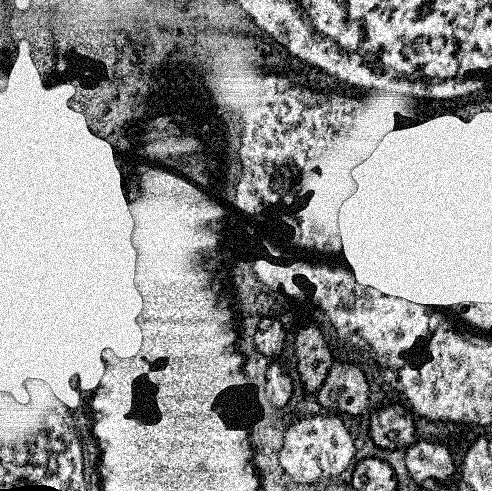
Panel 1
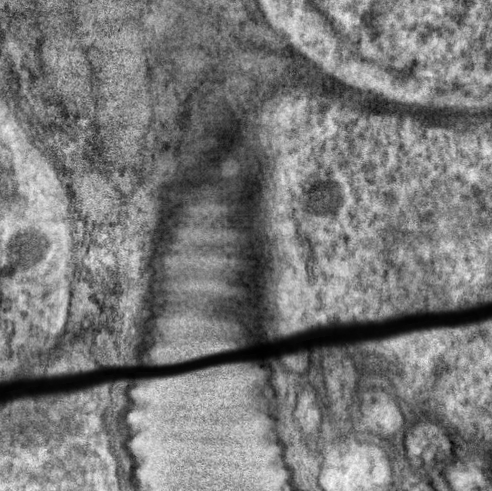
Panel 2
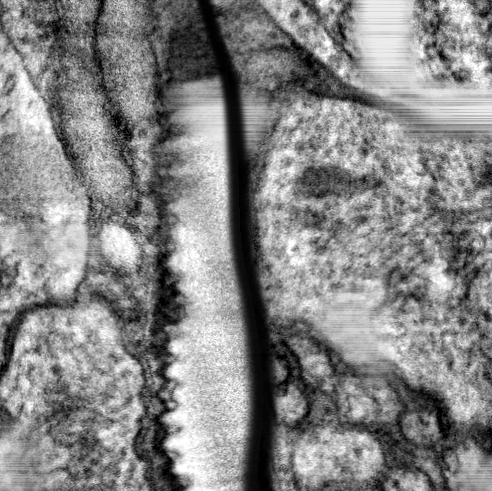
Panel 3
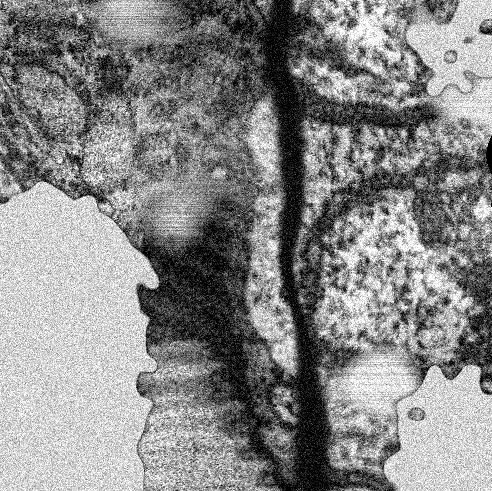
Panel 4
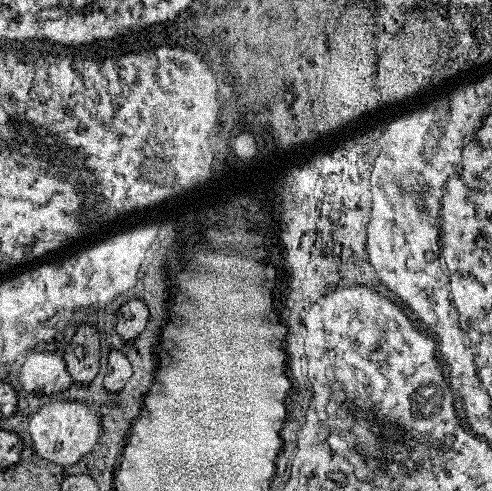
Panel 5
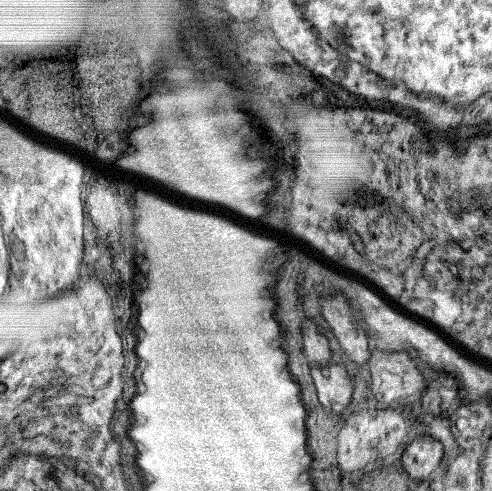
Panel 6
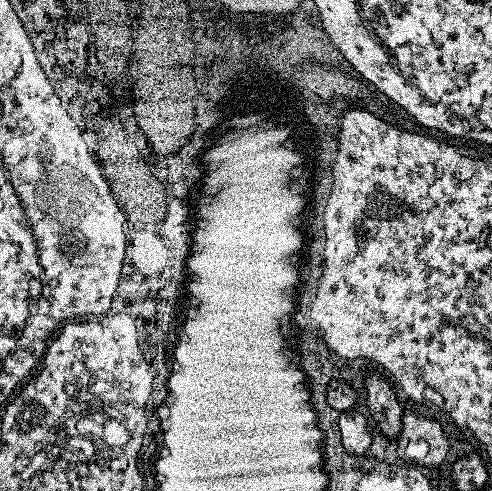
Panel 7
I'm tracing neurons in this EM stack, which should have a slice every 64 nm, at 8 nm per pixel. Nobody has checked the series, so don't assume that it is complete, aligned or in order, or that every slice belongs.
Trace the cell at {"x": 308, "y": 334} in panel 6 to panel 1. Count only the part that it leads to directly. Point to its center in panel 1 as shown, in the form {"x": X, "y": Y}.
{"x": 271, "y": 336}

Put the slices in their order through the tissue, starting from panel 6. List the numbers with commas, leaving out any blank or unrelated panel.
6, 3, 7, 1, 2, 5, 4

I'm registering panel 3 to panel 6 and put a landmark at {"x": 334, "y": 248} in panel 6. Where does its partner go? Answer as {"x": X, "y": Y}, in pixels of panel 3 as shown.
{"x": 311, "y": 244}

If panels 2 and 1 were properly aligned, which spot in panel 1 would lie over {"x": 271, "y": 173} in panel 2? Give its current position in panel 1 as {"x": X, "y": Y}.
{"x": 233, "y": 152}

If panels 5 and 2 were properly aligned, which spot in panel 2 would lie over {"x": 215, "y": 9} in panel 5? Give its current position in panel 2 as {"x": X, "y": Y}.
{"x": 266, "y": 42}

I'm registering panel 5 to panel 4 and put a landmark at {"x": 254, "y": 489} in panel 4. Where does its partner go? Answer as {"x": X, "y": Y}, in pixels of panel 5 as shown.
{"x": 158, "y": 425}

